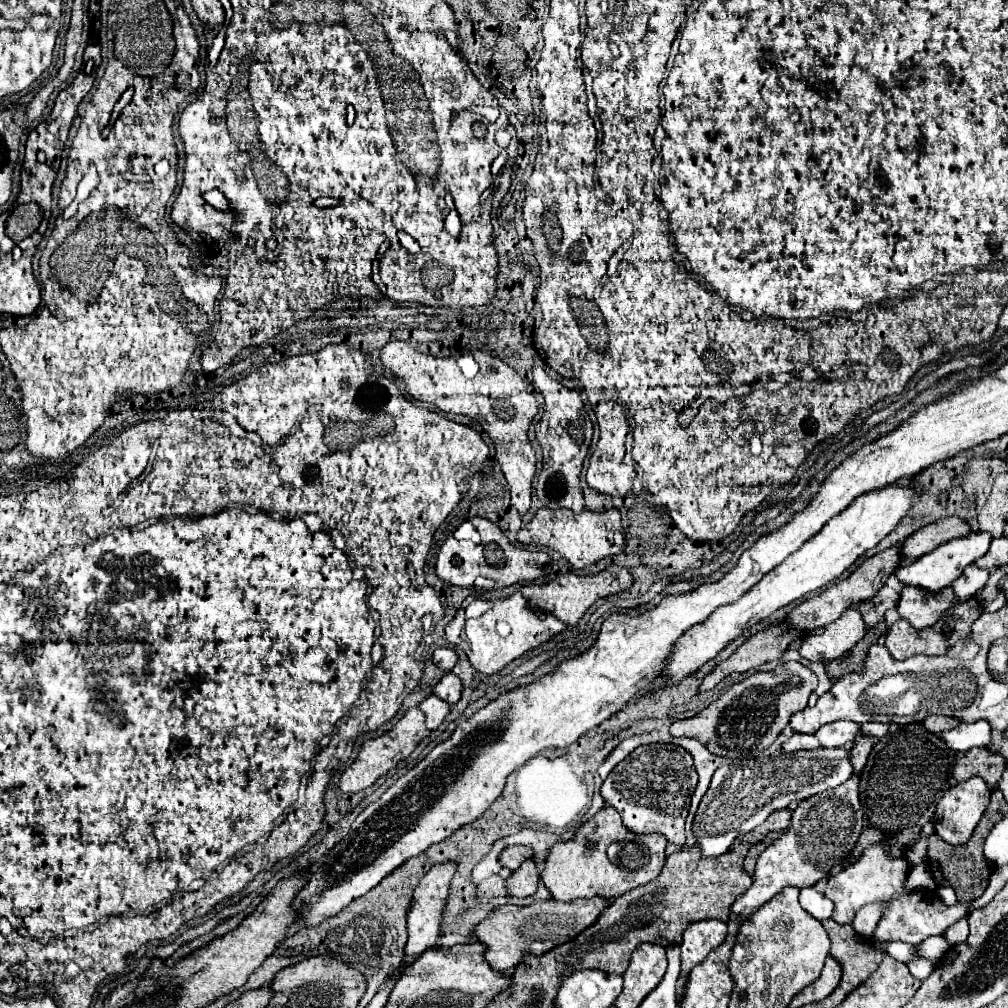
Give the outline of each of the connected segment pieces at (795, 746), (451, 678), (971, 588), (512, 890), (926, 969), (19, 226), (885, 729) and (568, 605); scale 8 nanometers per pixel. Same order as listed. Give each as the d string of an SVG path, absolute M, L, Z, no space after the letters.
M792 734L784 744L782 744L782 752L796 752L796 750L814 750L820 748L820 744L816 742L816 738L812 734Z
M446 672L440 682L434 686L434 694L442 700L446 700L448 704L454 704L460 700L460 692L462 692L462 684L460 678L452 672Z
M970 564L970 566L962 572L960 580L952 582L952 590L956 592L956 598L958 598L958 600L966 600L966 598L970 598L970 596L976 596L976 592L978 592L980 588L984 588L986 580L988 580L988 570L982 570L982 568L978 568L978 566Z
M524 860L524 864L516 868L506 880L508 894L516 898L532 896L536 892L536 886L538 886L538 870L536 870L534 860Z
M914 958L914 960L908 964L912 976L918 978L918 980L924 980L926 976L930 976L930 972L934 970L934 966L936 966L934 962L930 962L930 960L922 960L922 958Z
M36 204L18 206L6 220L6 236L16 244L28 236L32 236L42 220L42 210Z
M866 722L864 726L862 726L862 732L864 734L868 734L868 736L874 736L874 738L882 738L882 736L886 736L888 732L890 732L890 724L878 724L878 722Z
M608 566L596 574L590 574L590 576L578 576L578 574L572 574L572 572L566 572L562 576L558 576L556 580L552 582L546 582L546 584L526 584L522 586L522 594L524 598L528 600L528 604L536 610L542 610L542 612L550 612L554 614L558 620L562 620L564 624L578 624L578 620L582 618L582 614L598 600L598 598L604 598L604 596L610 596L610 594L616 594L616 592L622 592L626 588L632 586L632 576L626 568L622 566Z

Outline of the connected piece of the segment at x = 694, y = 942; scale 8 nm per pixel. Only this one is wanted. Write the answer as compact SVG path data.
M704 920L696 922L686 928L684 940L680 944L682 948L682 974L678 980L678 988L686 984L688 972L706 958L708 952L712 952L716 946L724 942L726 936L726 922L720 920Z

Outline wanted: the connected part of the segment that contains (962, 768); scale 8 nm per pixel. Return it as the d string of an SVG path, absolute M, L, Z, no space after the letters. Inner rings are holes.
M970 748L956 760L952 774L958 782L980 776L994 790L1002 776L1002 766L1006 766L1006 760L1002 756L996 756L996 752L988 752L986 748Z

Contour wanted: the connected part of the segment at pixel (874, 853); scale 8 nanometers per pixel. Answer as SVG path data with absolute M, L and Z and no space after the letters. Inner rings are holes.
M872 844L868 846L860 858L852 864L848 864L842 872L834 874L828 878L824 894L836 904L832 918L840 924L852 922L856 912L872 902L884 902L888 904L884 908L884 916L880 918L874 938L880 942L908 942L908 944L918 944L922 940L926 940L932 934L944 934L944 930L948 930L954 922L958 922L960 918L966 918L970 912L970 904L972 902L956 902L954 906L946 906L936 892L920 892L920 890L912 890L908 892L904 888L908 872L910 872L910 862L900 856L892 856L890 852L890 844Z

